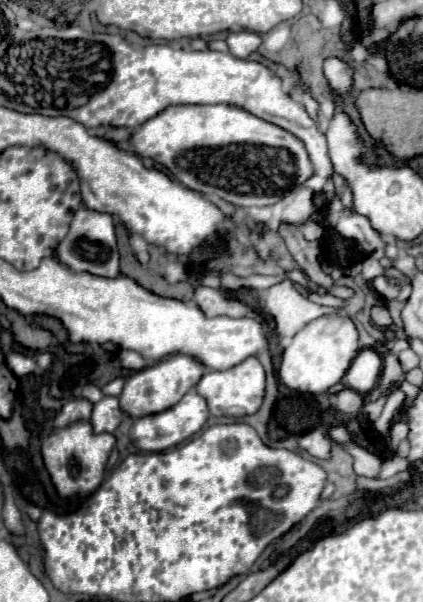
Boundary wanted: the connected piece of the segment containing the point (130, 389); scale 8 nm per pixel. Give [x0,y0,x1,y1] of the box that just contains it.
[120,354,206,418]

